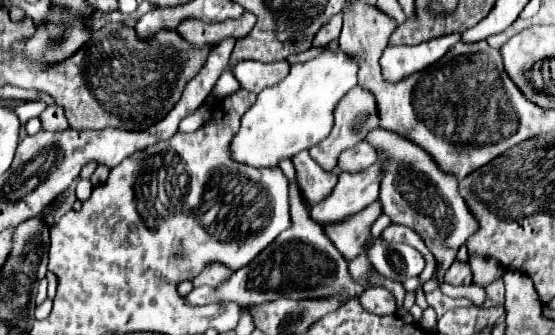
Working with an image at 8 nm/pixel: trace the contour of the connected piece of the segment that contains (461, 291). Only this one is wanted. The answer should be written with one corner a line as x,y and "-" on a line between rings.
443,282
440,283
439,289
443,294
453,298
466,297
477,306
481,306
484,303
486,297
485,288
479,287
475,284
467,286
453,286

